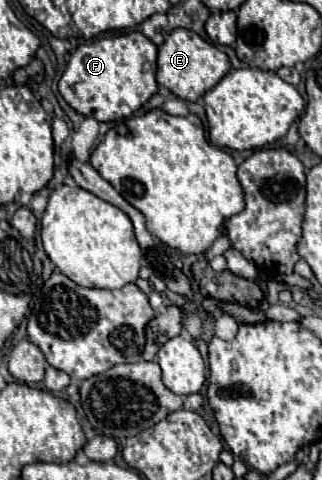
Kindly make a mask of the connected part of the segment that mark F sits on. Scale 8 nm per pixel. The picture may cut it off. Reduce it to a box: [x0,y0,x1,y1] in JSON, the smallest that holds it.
[58,31,158,123]

